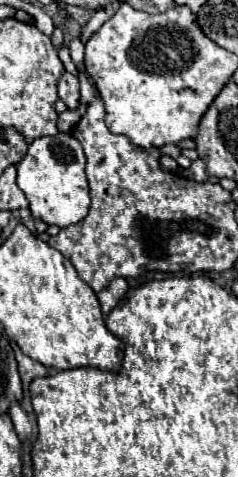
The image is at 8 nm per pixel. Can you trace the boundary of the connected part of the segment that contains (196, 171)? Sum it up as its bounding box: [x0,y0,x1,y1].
[188,158,208,182]

